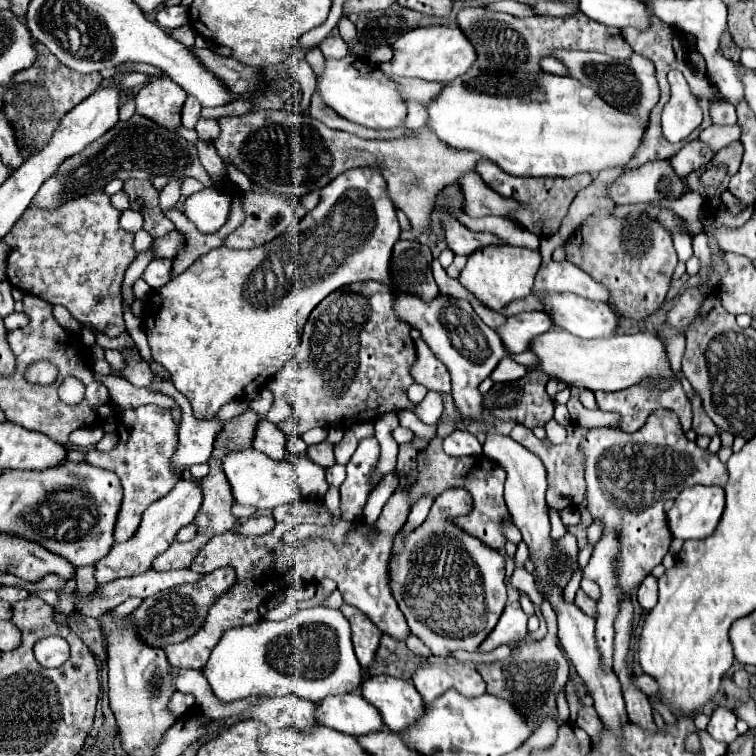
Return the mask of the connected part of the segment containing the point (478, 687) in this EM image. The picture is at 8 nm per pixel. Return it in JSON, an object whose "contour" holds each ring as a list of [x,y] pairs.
{"contour":[[[426,664],[414,672],[412,682],[426,704],[432,704],[450,688],[464,696],[480,696],[486,692],[486,682],[468,664]]]}

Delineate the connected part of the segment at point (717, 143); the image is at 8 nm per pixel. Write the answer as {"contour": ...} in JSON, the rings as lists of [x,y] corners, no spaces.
{"contour":[[[710,126],[700,132],[702,142],[706,142],[712,150],[720,150],[728,146],[730,142],[736,142],[740,138],[740,126]]]}

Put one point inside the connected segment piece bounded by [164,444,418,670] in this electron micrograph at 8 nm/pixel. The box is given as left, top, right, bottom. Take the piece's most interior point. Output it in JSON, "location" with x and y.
{"location":[263,563]}

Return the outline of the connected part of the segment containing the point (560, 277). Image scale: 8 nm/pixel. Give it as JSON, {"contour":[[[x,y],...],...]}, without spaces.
{"contour":[[[550,262],[548,266],[540,268],[532,286],[532,294],[562,294],[570,292],[594,302],[608,302],[610,292],[604,284],[596,282],[590,274],[574,266],[572,262]]]}

